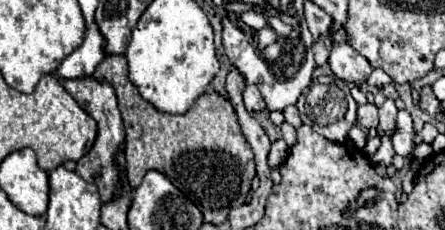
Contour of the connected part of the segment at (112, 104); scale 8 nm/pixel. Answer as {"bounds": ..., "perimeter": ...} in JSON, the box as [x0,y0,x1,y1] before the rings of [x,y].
{"bounds":[62,76,124,202],"perimeter":[[[94,76],[86,78],[76,78],[76,80],[62,80],[62,86],[68,90],[68,94],[98,122],[98,138],[94,142],[94,148],[78,160],[76,174],[80,174],[84,180],[94,182],[100,190],[102,202],[108,202],[114,194],[116,180],[118,180],[118,168],[114,166],[114,154],[118,152],[118,146],[124,142],[124,126],[120,118],[120,110],[116,104],[116,94],[114,88],[108,82],[96,80]]]}

